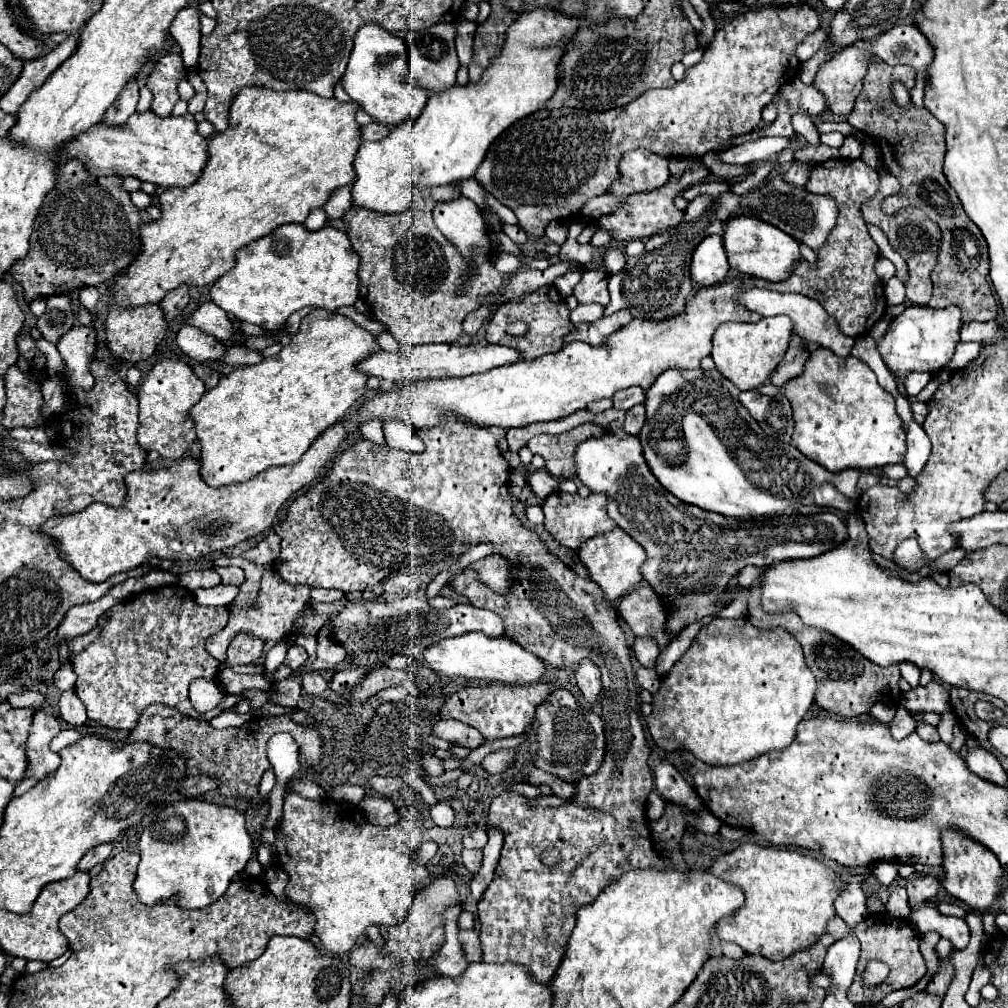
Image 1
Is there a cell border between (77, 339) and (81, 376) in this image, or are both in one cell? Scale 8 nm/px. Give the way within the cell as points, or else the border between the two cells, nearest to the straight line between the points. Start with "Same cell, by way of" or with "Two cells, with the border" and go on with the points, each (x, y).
Same cell, by way of (78, 358)

